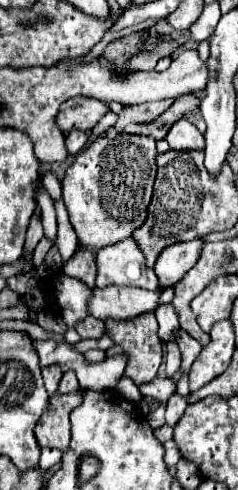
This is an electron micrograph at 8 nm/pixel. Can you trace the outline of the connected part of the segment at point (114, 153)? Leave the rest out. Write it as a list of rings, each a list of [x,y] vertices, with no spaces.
[[[129,133],[97,137],[89,147],[75,155],[75,161],[65,171],[61,185],[63,203],[69,211],[79,245],[97,251],[131,237],[131,233],[143,225],[157,173],[155,157],[157,151],[153,137]]]

